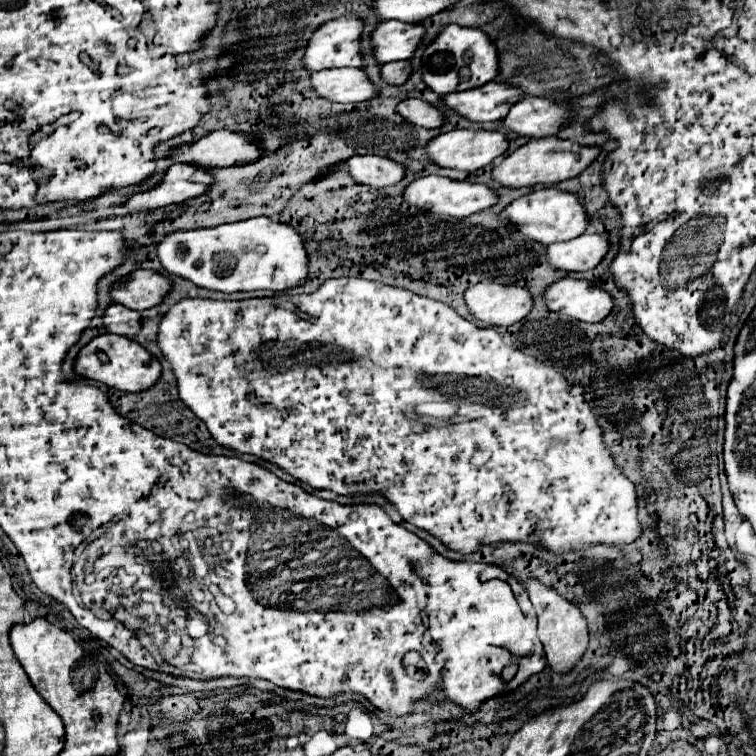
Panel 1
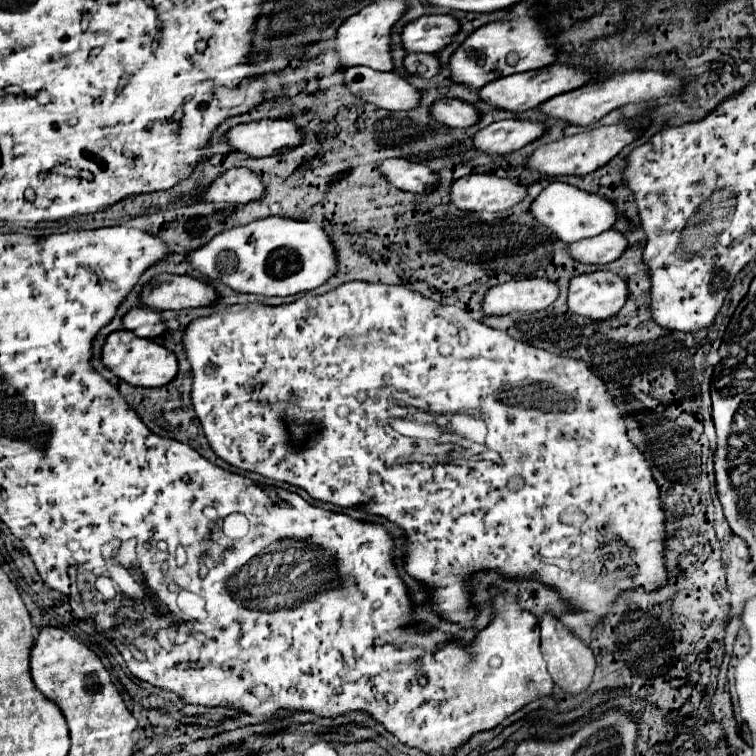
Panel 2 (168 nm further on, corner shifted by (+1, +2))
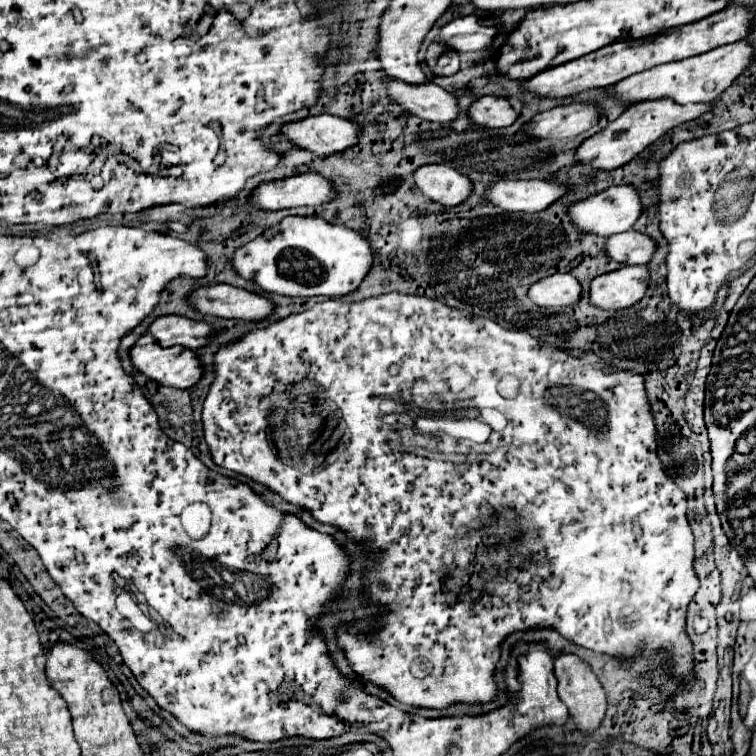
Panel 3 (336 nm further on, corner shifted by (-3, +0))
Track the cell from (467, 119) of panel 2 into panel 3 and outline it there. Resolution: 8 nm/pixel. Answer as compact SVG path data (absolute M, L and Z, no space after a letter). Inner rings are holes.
M484 96L470 106L470 118L482 128L506 128L516 122L520 116L506 98Z

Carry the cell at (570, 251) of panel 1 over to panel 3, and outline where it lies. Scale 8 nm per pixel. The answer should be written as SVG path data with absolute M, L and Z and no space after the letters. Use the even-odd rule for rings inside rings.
M628 230L622 234L612 234L606 242L606 252L620 264L648 264L656 252L656 246L656 240L650 236Z

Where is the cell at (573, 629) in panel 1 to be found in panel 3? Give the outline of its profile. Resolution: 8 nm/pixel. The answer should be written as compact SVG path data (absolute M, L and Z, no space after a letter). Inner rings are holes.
M562 654L560 658L554 660L554 674L558 678L558 696L568 706L576 728L584 734L592 734L596 728L600 728L606 712L606 694L596 674L590 670L586 662L572 654Z

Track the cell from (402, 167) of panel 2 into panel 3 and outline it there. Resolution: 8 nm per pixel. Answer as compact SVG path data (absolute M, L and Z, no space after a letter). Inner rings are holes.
M428 164L416 170L416 188L430 200L444 206L458 206L474 190L474 182L446 164Z

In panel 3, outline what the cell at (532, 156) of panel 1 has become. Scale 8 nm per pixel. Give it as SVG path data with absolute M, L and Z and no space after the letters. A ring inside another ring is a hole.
M660 98L660 100L648 100L648 102L634 102L630 104L622 116L618 116L614 122L610 122L602 132L594 134L592 138L588 138L576 152L578 160L582 164L594 166L594 168L604 168L604 170L614 170L620 168L624 164L628 164L634 156L638 156L646 146L650 146L652 142L656 142L662 134L666 134L668 130L696 120L700 114L708 112L712 108L712 102L708 104L676 104L670 98Z

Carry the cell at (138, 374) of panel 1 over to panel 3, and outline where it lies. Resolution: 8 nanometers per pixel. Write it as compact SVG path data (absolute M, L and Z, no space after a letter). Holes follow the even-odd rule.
M144 334L130 352L134 366L148 378L162 382L164 386L190 388L194 386L204 370L196 352L184 346L162 348L156 338Z

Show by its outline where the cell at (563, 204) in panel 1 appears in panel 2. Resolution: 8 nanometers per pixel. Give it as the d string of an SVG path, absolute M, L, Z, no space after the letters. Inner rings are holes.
M550 182L540 192L540 196L536 196L530 206L530 212L540 224L544 224L550 232L556 232L556 236L560 236L560 240L564 240L566 244L610 230L616 220L616 210L610 200L596 194L588 194L564 182Z

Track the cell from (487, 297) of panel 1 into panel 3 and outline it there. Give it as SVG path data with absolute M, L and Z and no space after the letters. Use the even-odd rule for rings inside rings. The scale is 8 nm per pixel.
M554 274L536 282L530 292L530 300L546 308L572 306L582 298L582 286L572 274Z

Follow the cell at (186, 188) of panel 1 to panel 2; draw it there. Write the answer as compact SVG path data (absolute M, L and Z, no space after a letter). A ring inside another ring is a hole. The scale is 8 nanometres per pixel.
M230 168L216 176L208 188L198 196L200 202L230 202L246 204L258 200L264 194L264 186L256 174L248 168Z

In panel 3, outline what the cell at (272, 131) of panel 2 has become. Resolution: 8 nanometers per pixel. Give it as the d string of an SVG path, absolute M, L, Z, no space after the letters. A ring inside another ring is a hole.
M320 114L304 118L300 122L284 124L282 136L286 136L304 150L310 150L320 156L330 156L358 144L360 130L362 126L348 118Z

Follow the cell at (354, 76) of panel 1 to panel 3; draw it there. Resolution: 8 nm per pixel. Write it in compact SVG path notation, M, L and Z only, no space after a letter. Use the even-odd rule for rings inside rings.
M390 78L386 88L388 88L390 98L398 106L408 110L410 114L420 116L422 120L452 122L458 118L458 112L460 112L458 98L434 82L426 86L410 86L400 80Z

